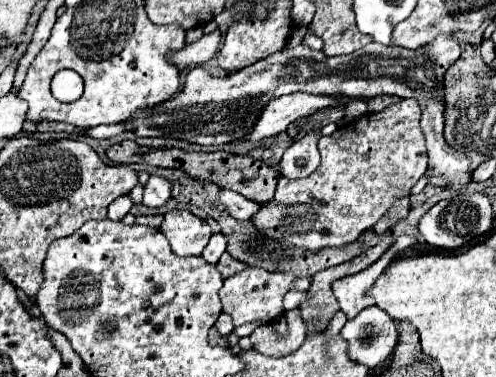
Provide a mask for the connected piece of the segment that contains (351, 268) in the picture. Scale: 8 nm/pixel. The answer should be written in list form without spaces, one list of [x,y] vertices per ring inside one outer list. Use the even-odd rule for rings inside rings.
[[[386,237],[376,247],[370,247],[368,251],[364,251],[360,257],[354,257],[352,261],[346,261],[342,265],[318,271],[312,277],[312,283],[308,289],[308,299],[298,307],[302,319],[308,321],[308,319],[316,317],[326,327],[330,323],[330,319],[334,317],[334,313],[340,309],[336,297],[332,295],[332,283],[340,277],[354,275],[354,273],[370,267],[390,245],[392,245],[392,239]]]

